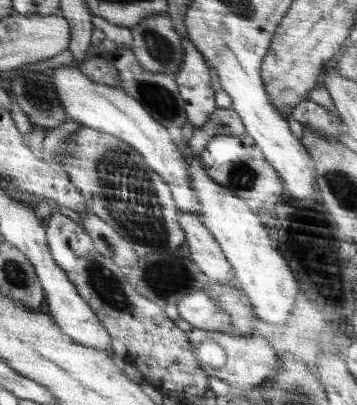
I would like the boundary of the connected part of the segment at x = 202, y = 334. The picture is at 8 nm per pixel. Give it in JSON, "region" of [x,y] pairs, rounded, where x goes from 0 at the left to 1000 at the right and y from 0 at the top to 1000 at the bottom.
{"region":[[[541,810],[532,817],[524,817],[532,830],[532,847],[546,857],[546,869],[557,859],[557,847],[569,840],[597,840],[625,862],[636,874],[636,886],[625,896],[625,906],[599,909],[591,901],[569,901],[557,891],[557,901],[566,904],[583,923],[602,926],[613,931],[647,956],[664,956],[664,960],[700,958],[711,953],[728,953],[742,936],[759,936],[765,926],[776,926],[787,916],[787,894],[782,894],[782,877],[759,857],[759,847],[751,840],[742,840],[737,830],[725,825],[703,825],[703,830],[669,830],[641,825],[636,820],[616,817],[591,817],[577,812]]]}

